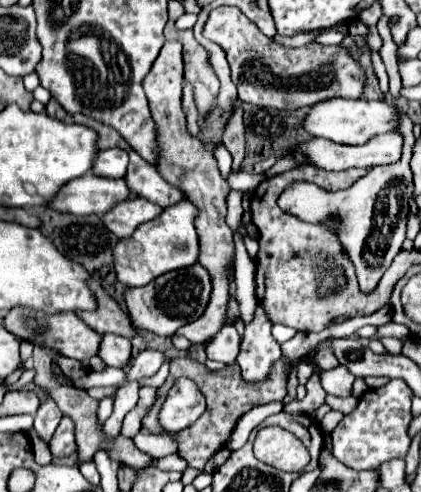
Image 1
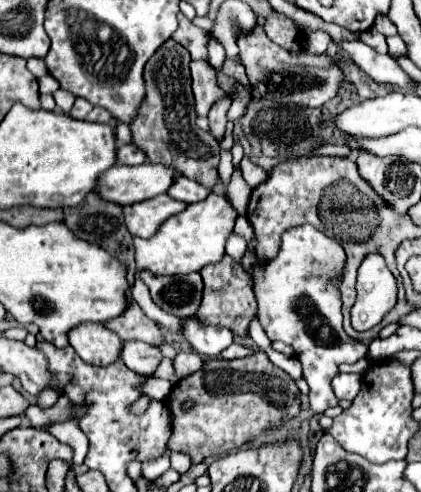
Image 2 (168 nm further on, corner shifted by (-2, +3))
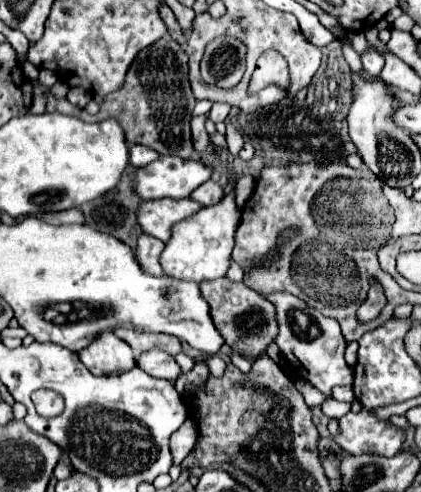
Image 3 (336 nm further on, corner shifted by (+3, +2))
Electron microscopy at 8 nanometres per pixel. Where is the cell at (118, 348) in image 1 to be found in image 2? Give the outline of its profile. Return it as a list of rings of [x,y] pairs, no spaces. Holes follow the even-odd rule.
[[[128,340],[122,344],[120,360],[140,376],[150,376],[156,370],[158,362],[162,360],[162,354],[158,352],[156,346],[138,340]]]

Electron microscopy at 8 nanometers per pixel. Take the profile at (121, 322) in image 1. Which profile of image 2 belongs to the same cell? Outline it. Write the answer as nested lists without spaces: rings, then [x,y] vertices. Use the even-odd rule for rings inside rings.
[[[132,298],[128,300],[126,310],[118,318],[104,322],[104,326],[108,330],[116,332],[122,340],[142,340],[142,342],[148,342],[152,346],[164,342],[158,324],[152,322]]]

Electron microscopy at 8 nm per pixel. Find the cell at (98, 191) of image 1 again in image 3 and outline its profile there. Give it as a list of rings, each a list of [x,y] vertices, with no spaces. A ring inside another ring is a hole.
[[[167,155],[137,171],[135,189],[143,199],[183,199],[209,181],[211,175],[213,169],[201,161]]]

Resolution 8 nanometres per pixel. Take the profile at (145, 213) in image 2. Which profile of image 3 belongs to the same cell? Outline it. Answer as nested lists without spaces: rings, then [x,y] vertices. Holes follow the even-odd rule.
[[[155,199],[145,201],[139,207],[137,221],[143,233],[149,233],[161,241],[171,239],[171,227],[191,215],[195,215],[203,205],[193,199]]]

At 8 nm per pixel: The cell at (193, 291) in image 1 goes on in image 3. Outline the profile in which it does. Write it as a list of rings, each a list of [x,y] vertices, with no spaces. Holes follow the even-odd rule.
[[[141,233],[137,237],[137,259],[143,265],[143,269],[147,269],[147,273],[163,277],[163,269],[159,263],[159,257],[165,247],[165,243],[147,233]]]

